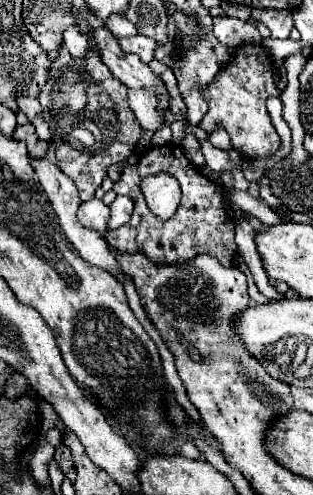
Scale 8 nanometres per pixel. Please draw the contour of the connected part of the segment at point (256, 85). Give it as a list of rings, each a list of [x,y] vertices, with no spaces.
[[[262,45],[238,47],[234,59],[202,91],[208,103],[208,113],[204,115],[200,129],[212,135],[214,129],[224,127],[224,131],[230,135],[232,147],[244,157],[272,157],[280,149],[280,135],[276,133],[266,109],[266,99],[280,95],[272,75],[274,63],[270,53]]]

